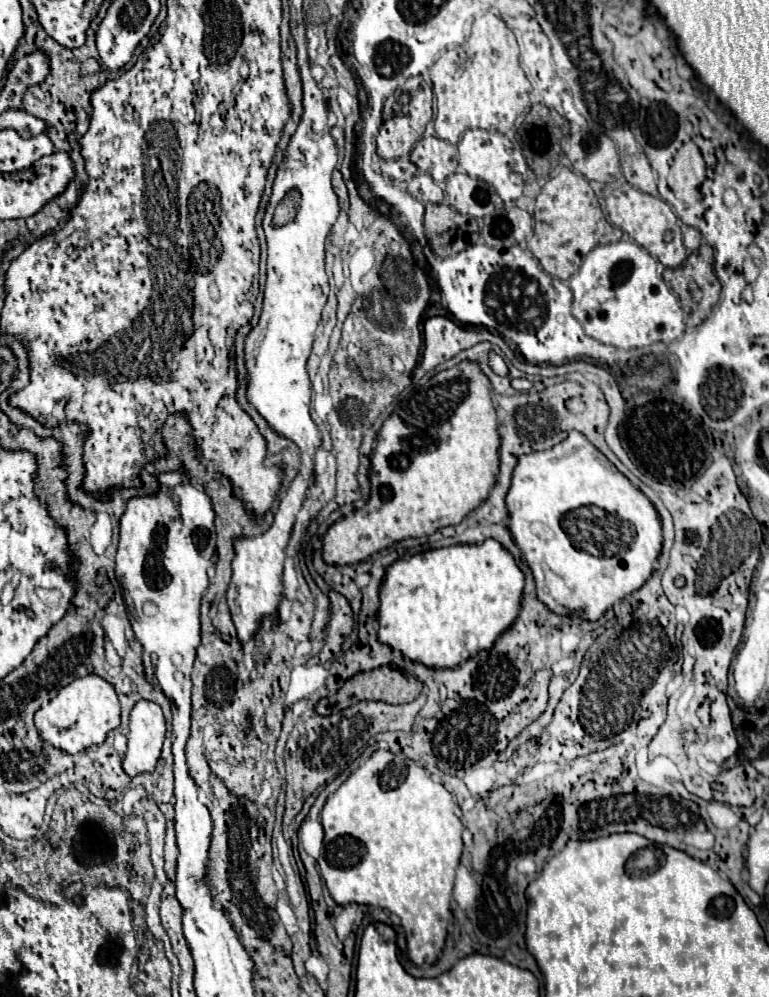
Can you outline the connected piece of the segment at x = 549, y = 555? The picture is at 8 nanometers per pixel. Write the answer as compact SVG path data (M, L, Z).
M571 432L567 436L567 440L559 442L555 448L551 450L543 450L543 452L531 452L531 454L523 454L519 456L515 468L513 468L513 474L511 474L511 486L509 486L509 492L505 496L505 504L507 504L507 512L509 512L509 530L511 530L511 536L517 544L517 548L521 550L521 558L523 562L527 562L527 566L531 568L533 572L533 578L535 578L535 588L537 588L537 598L555 614L577 614L585 620L599 620L615 602L619 602L621 598L625 598L627 594L635 592L637 588L643 586L643 582L653 574L653 564L659 556L659 550L661 550L661 542L663 542L663 536L661 536L661 522L659 522L659 516L655 514L655 508L653 504L649 502L649 498L639 490L635 488L583 434L579 432Z

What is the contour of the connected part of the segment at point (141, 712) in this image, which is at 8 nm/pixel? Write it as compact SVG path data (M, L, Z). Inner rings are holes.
M141 700L129 718L129 744L123 758L123 770L129 776L153 772L165 740L165 718L155 702Z

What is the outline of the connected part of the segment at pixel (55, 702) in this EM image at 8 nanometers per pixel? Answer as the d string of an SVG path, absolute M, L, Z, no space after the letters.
M87 674L83 678L73 680L53 700L49 700L47 706L39 708L35 714L35 726L39 728L41 738L67 754L77 754L85 748L103 744L107 734L115 730L119 722L121 704L117 692L113 684L109 684L97 674Z

